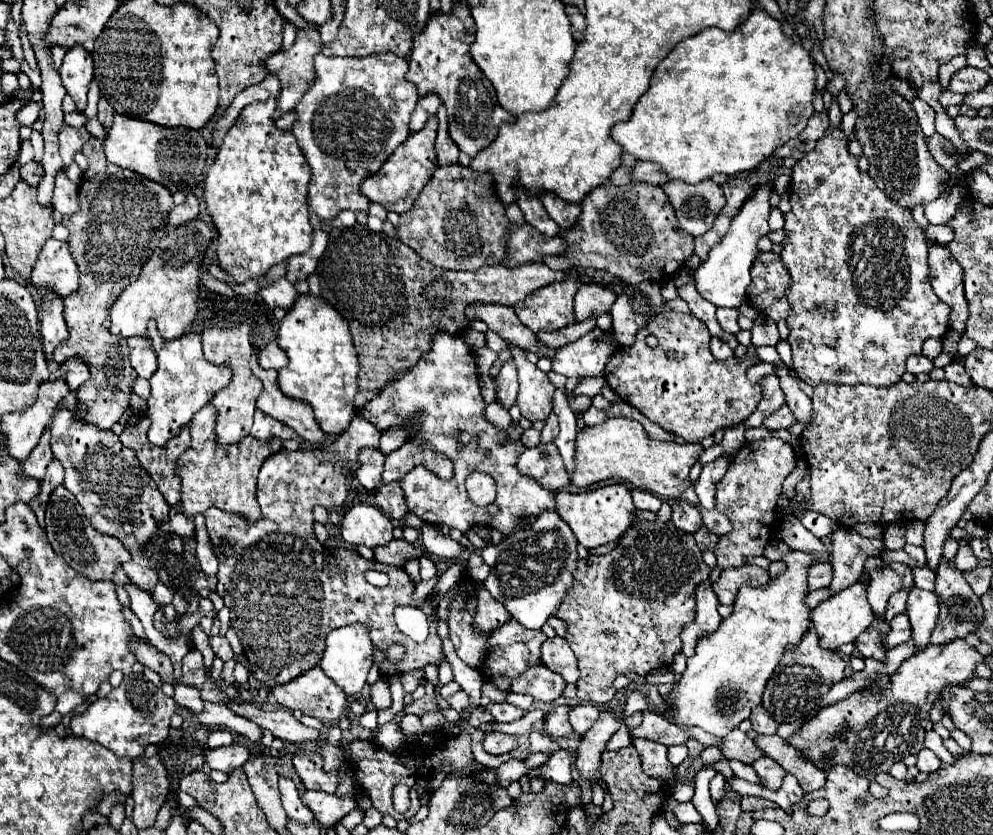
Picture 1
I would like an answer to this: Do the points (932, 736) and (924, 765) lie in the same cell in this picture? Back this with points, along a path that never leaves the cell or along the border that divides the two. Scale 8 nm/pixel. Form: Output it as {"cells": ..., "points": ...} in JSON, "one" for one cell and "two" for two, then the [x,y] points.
{"cells":"two","points":[[924,747],[928,748],[929,750],[932,750],[942,760],[942,763]]}

